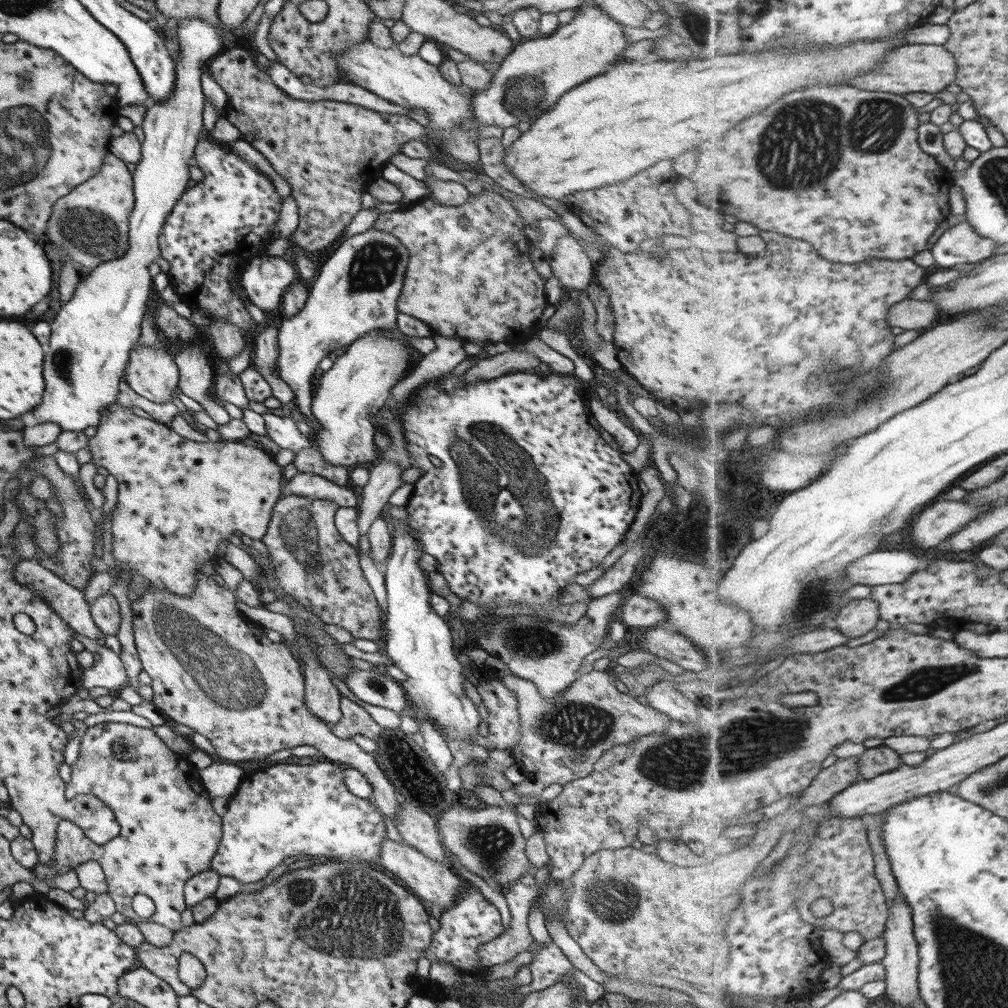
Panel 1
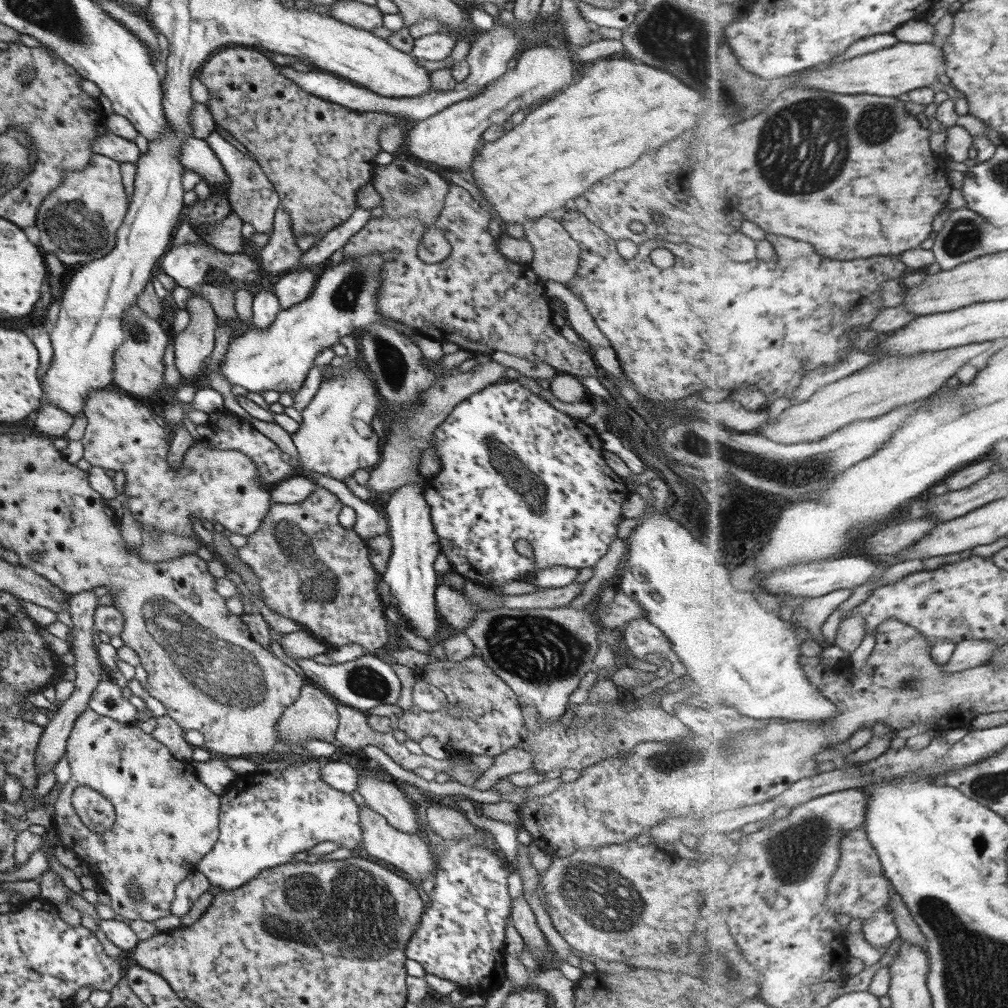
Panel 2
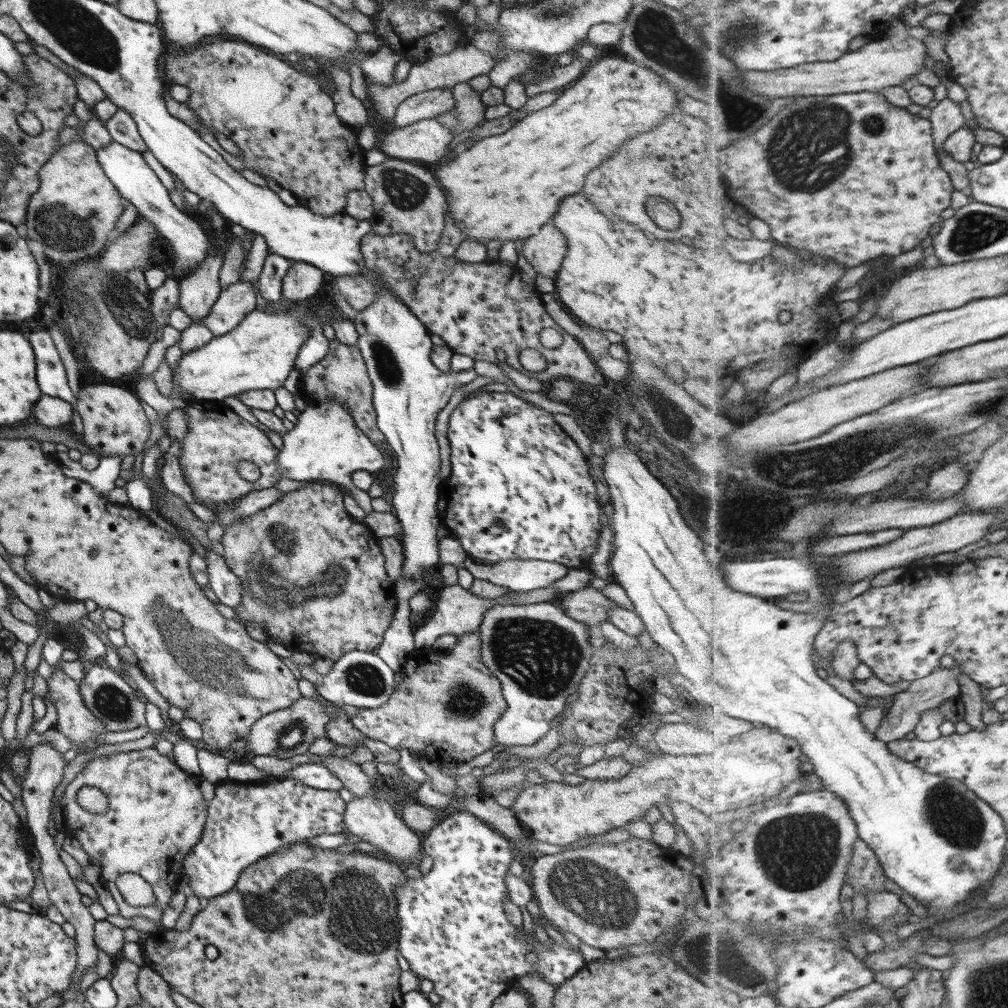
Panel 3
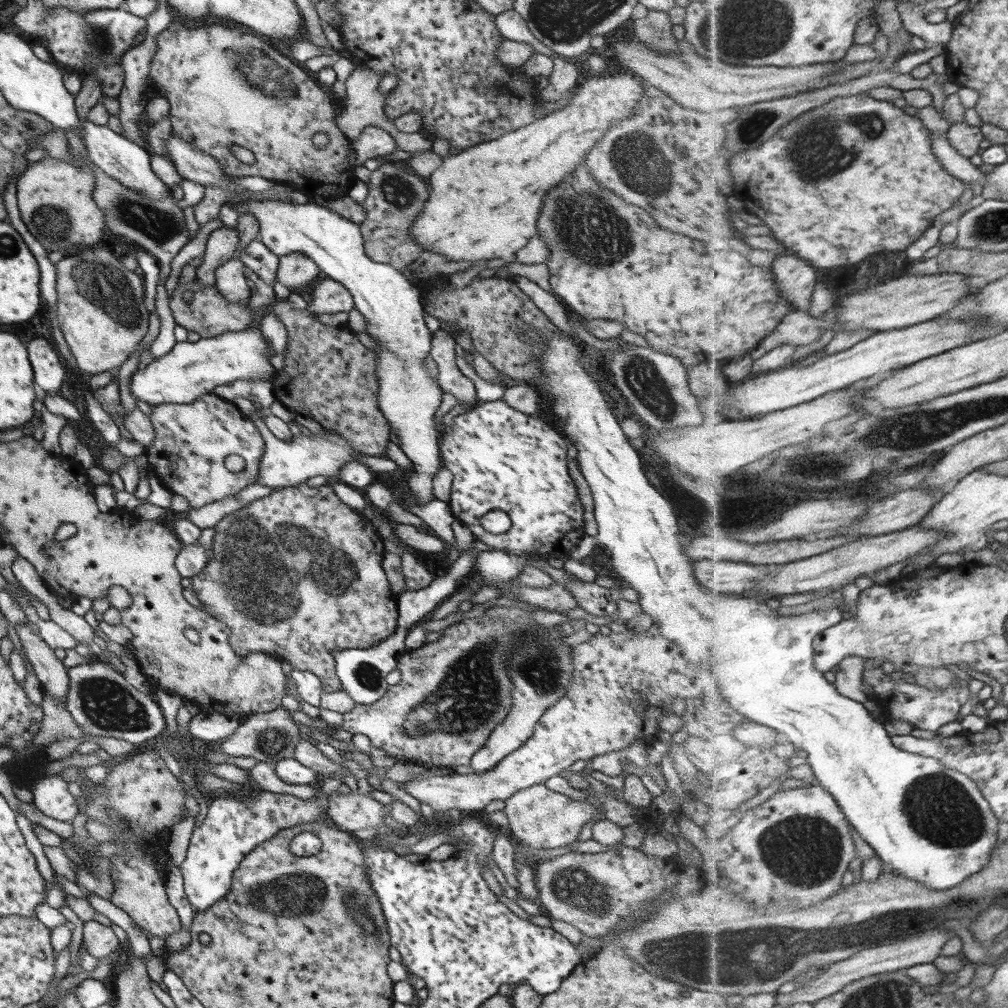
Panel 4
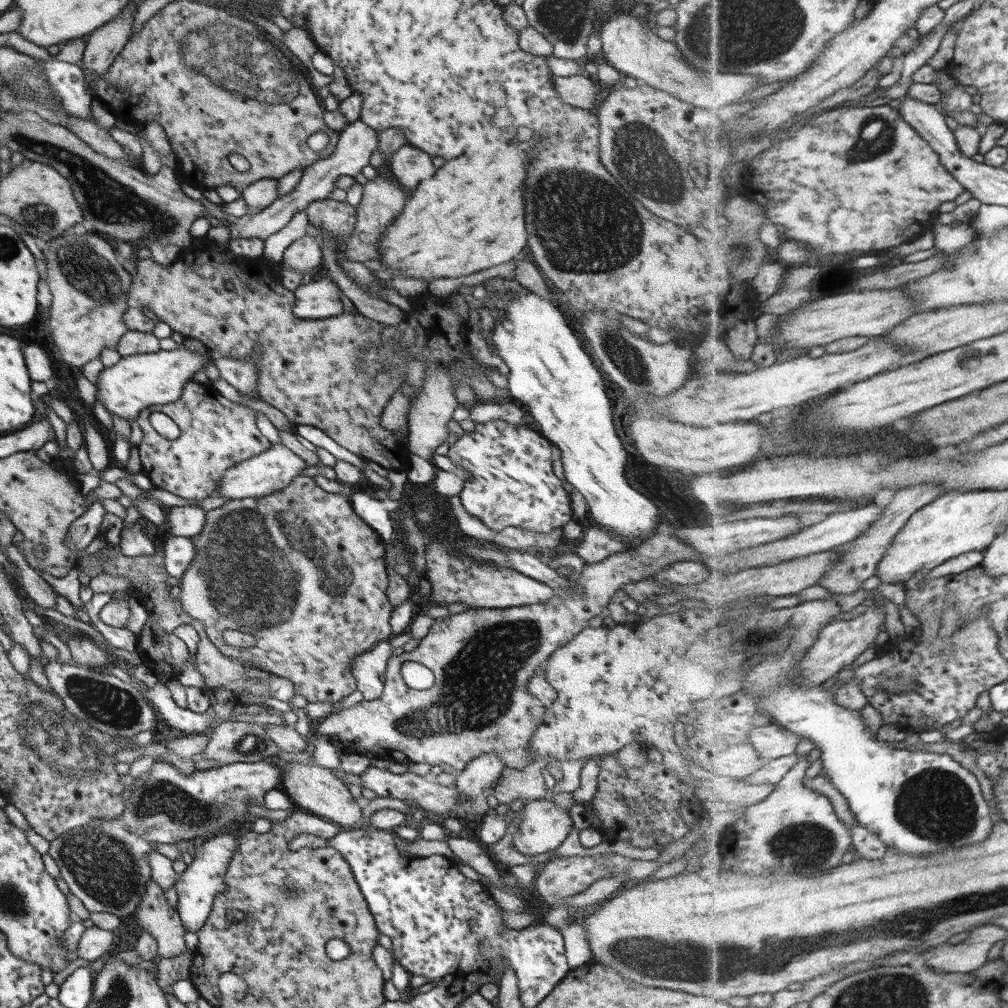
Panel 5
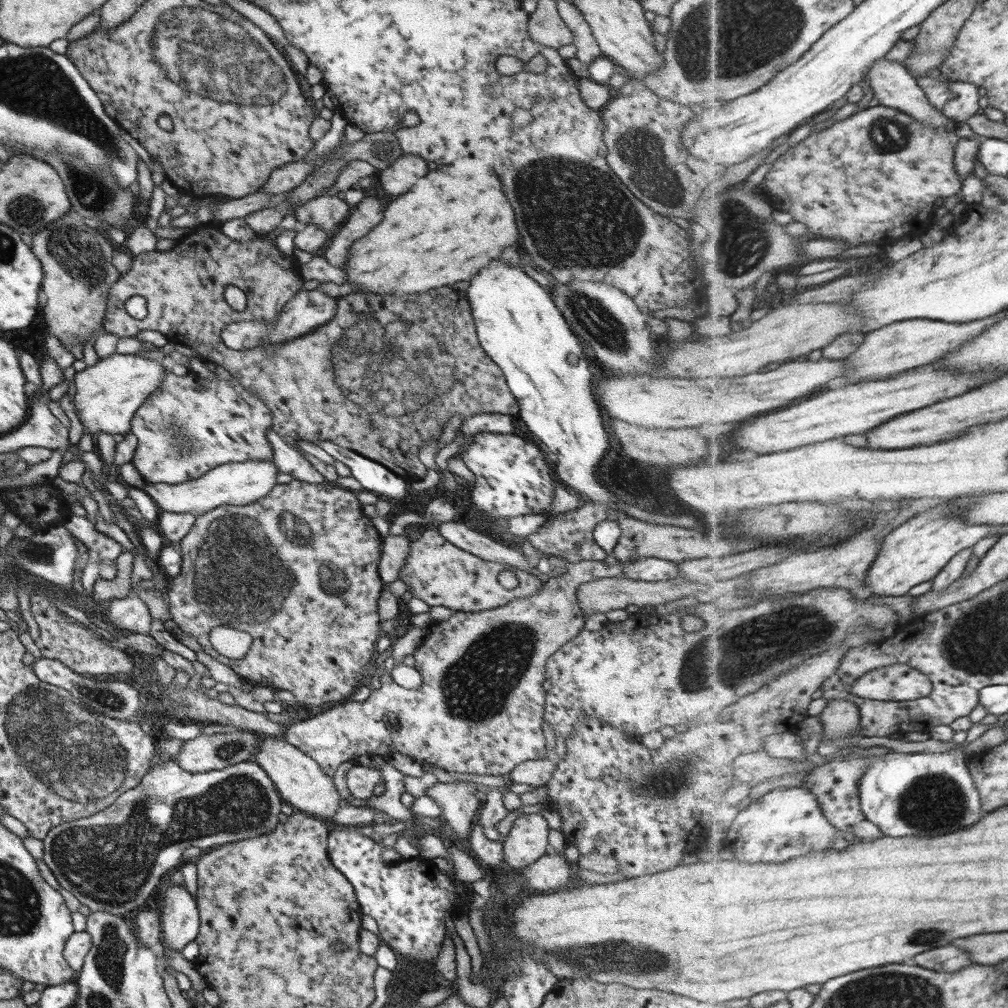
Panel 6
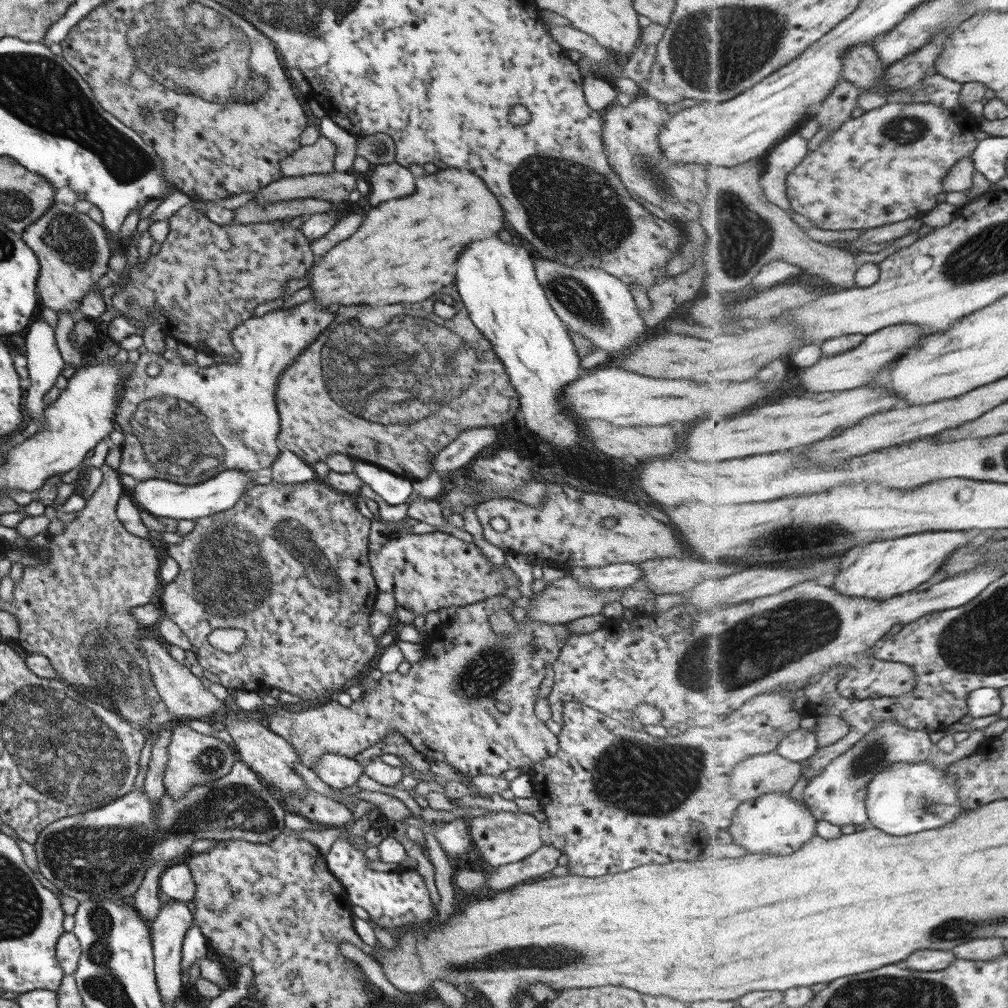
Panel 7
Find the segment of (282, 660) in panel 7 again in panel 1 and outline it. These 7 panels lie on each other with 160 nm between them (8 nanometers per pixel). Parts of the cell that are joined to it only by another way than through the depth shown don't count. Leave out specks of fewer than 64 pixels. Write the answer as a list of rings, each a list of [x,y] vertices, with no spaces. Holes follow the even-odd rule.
[[[285,495],[274,506],[267,532],[262,542],[268,550],[268,558],[276,570],[276,578],[281,587],[295,598],[306,610],[314,612],[325,625],[336,625],[348,631],[354,639],[377,641],[382,636],[384,613],[377,598],[364,578],[360,557],[356,549],[338,533],[335,515],[338,505],[330,500],[317,500],[302,496]]]

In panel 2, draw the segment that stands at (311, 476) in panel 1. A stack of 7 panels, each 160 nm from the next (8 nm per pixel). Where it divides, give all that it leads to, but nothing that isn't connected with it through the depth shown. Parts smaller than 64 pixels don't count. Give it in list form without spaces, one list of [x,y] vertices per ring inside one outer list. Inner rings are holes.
[[[297,473],[282,479],[270,490],[271,504],[296,504],[310,497],[318,488],[317,484],[305,474]]]

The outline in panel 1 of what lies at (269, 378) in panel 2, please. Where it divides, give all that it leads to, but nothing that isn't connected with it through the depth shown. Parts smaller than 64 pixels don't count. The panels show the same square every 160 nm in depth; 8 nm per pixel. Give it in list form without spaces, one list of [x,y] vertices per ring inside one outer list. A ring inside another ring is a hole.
[[[368,229],[342,241],[339,248],[324,262],[312,282],[312,290],[304,308],[292,317],[281,317],[279,323],[279,355],[276,361],[277,373],[295,392],[296,406],[306,417],[312,430],[318,428],[312,412],[313,397],[310,394],[310,378],[318,368],[320,360],[333,356],[351,345],[371,330],[397,327],[397,300],[402,294],[402,283],[409,263],[408,249],[392,233],[382,229]]]

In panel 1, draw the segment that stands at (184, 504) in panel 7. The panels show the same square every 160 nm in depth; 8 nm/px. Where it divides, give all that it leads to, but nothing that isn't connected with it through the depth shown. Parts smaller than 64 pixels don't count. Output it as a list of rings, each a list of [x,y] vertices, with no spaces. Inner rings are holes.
[[[398,327],[378,329],[378,334],[366,333],[337,353],[332,368],[323,373],[320,387],[311,402],[319,425],[309,439],[330,464],[347,467],[378,461],[379,449],[375,443],[377,431],[370,418],[392,396],[392,388],[408,368],[412,356],[408,340],[410,337]]]

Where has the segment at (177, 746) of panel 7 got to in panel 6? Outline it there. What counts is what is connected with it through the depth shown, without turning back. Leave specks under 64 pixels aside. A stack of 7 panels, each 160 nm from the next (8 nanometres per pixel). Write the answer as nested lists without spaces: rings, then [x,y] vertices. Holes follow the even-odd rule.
[[[232,731],[198,735],[183,743],[176,764],[186,772],[222,770],[251,760],[261,744],[261,736],[253,731]]]

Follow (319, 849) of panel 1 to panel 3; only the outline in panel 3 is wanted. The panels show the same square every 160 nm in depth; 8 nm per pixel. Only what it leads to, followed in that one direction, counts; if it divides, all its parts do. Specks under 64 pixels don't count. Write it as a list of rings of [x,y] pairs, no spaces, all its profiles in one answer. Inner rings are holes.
[[[280,778],[271,783],[234,781],[219,783],[208,805],[205,829],[190,854],[183,858],[183,872],[190,877],[190,891],[204,901],[220,896],[236,886],[240,873],[250,864],[262,860],[297,842],[309,841],[320,834],[341,834],[347,830],[345,808],[347,803],[336,790],[320,790],[306,786],[296,779]]]

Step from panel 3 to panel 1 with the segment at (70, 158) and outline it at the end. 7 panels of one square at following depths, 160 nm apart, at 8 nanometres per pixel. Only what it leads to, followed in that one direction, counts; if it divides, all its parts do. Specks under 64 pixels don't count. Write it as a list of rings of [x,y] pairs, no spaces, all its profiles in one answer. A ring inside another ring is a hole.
[[[112,153],[103,160],[98,174],[73,188],[55,202],[48,221],[48,236],[62,246],[82,270],[120,258],[129,249],[129,216],[134,210],[133,174],[126,163]]]

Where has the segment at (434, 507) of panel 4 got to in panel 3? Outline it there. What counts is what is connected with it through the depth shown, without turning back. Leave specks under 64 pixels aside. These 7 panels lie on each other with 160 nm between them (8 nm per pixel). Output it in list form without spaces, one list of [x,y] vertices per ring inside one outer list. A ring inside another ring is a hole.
[[[467,558],[464,561],[464,568],[472,573],[474,579],[487,580],[515,592],[548,588],[555,580],[564,578],[569,570],[562,564],[537,559],[488,563],[476,558]]]

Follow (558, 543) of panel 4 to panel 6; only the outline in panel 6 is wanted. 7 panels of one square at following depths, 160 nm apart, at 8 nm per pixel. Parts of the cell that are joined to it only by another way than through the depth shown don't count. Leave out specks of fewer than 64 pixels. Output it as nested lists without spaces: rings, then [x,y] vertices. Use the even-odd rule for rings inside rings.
[[[480,433],[475,434],[473,440],[463,446],[457,456],[476,476],[476,480],[468,487],[470,502],[488,518],[508,520],[523,515],[543,516],[549,512],[555,497],[556,482],[550,478],[550,470],[544,460],[544,452],[538,446],[534,446],[532,442],[512,433]]]

